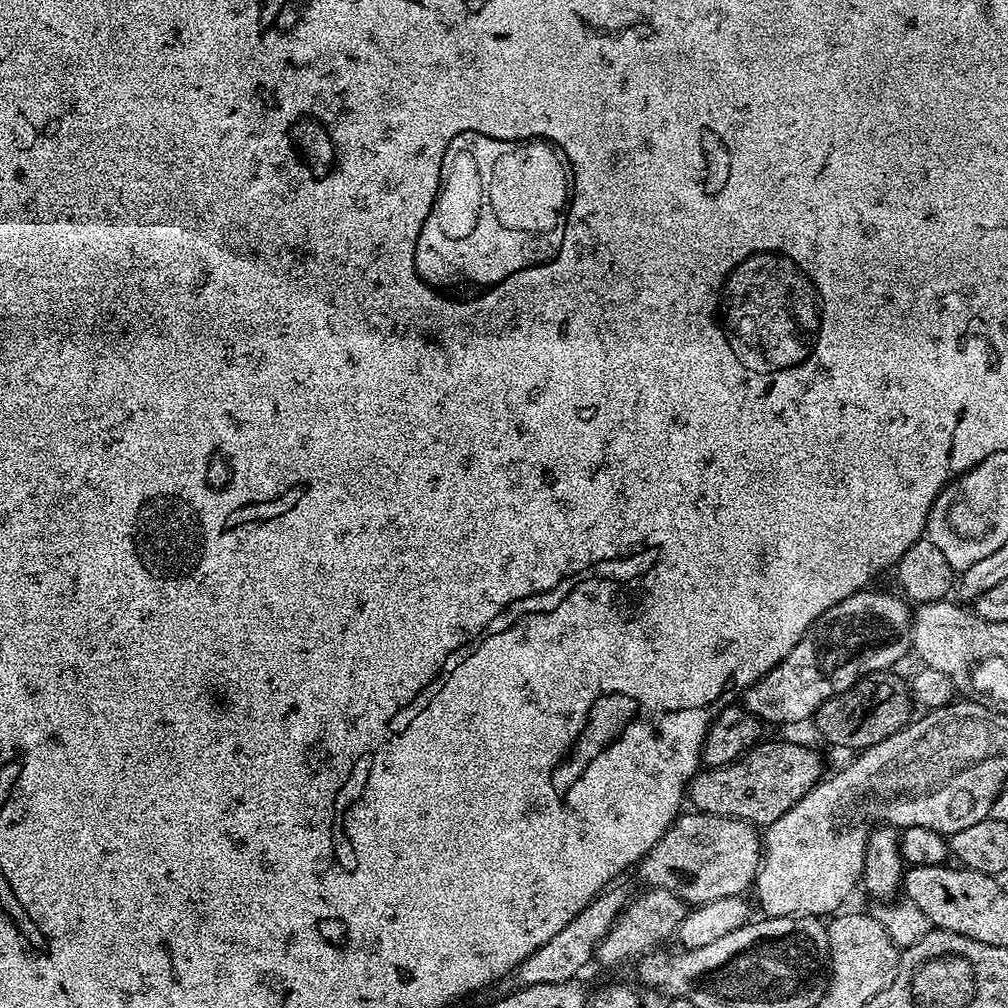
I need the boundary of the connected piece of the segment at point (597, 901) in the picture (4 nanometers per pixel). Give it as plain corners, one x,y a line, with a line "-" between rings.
609,886
598,893
573,920
566,922
566,926
558,930
558,934
554,934
554,938
550,938
550,942
546,942
546,946
538,946
538,950
534,950
530,958
523,960
516,967
515,983
519,987
529,988
539,984
567,984
575,981
579,977
576,975
580,968
586,967
591,960
593,963
602,938
606,938
610,926
618,918
620,911
628,905
630,893
624,888
616,887

